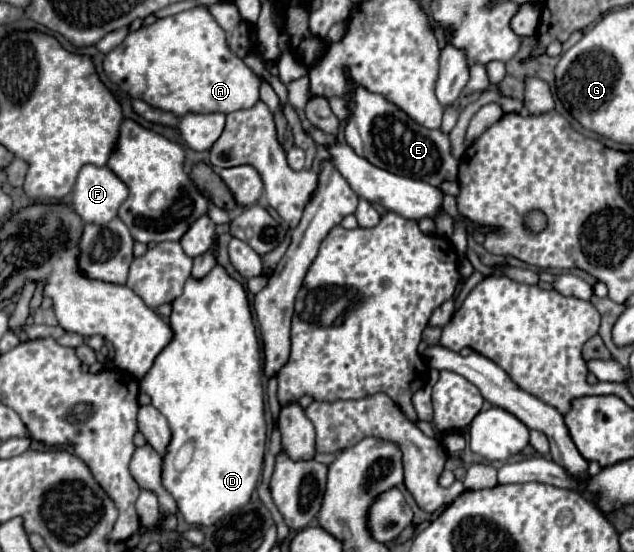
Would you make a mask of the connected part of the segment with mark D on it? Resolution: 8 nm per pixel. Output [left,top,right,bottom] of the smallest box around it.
[140,264,266,526]

